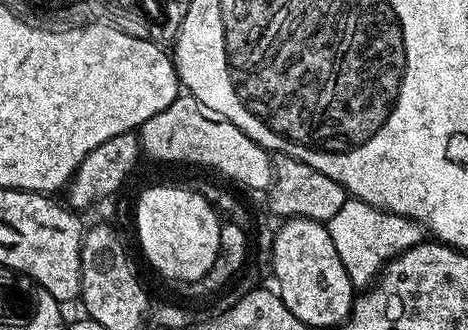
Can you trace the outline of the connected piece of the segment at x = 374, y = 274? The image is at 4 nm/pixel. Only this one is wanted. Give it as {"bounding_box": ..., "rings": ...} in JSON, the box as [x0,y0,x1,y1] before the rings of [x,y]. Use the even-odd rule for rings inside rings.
{"bounding_box":[327,198,423,290],"rings":[[[346,198],[335,218],[327,221],[331,234],[331,242],[335,242],[335,250],[339,253],[339,262],[343,262],[343,270],[347,270],[347,278],[351,278],[354,289],[364,290],[381,274],[382,268],[422,243],[423,229],[411,218],[388,212],[386,208],[376,208],[356,198]]]}

